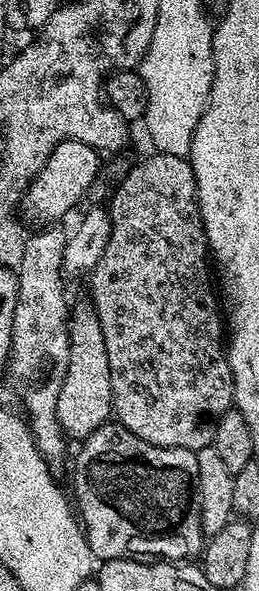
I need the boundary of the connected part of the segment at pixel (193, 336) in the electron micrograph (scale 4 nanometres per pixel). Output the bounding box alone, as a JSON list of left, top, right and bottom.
[89,153,235,452]

